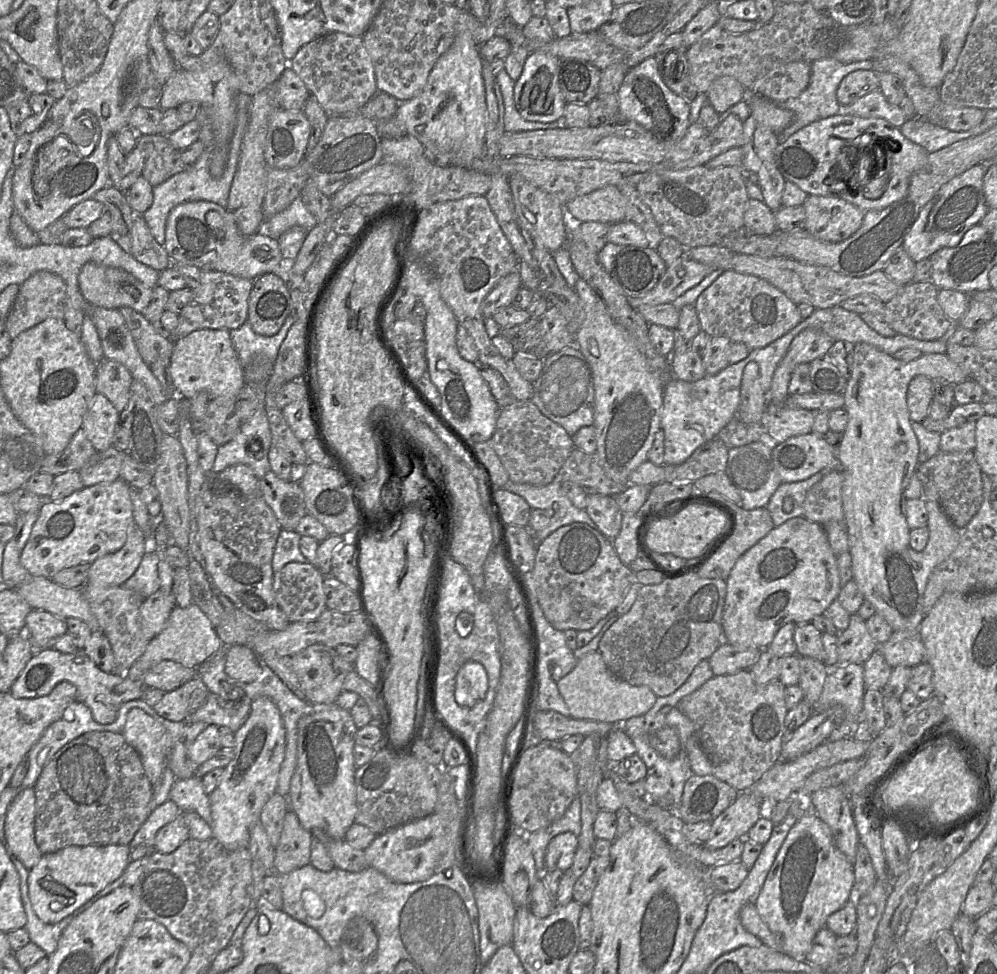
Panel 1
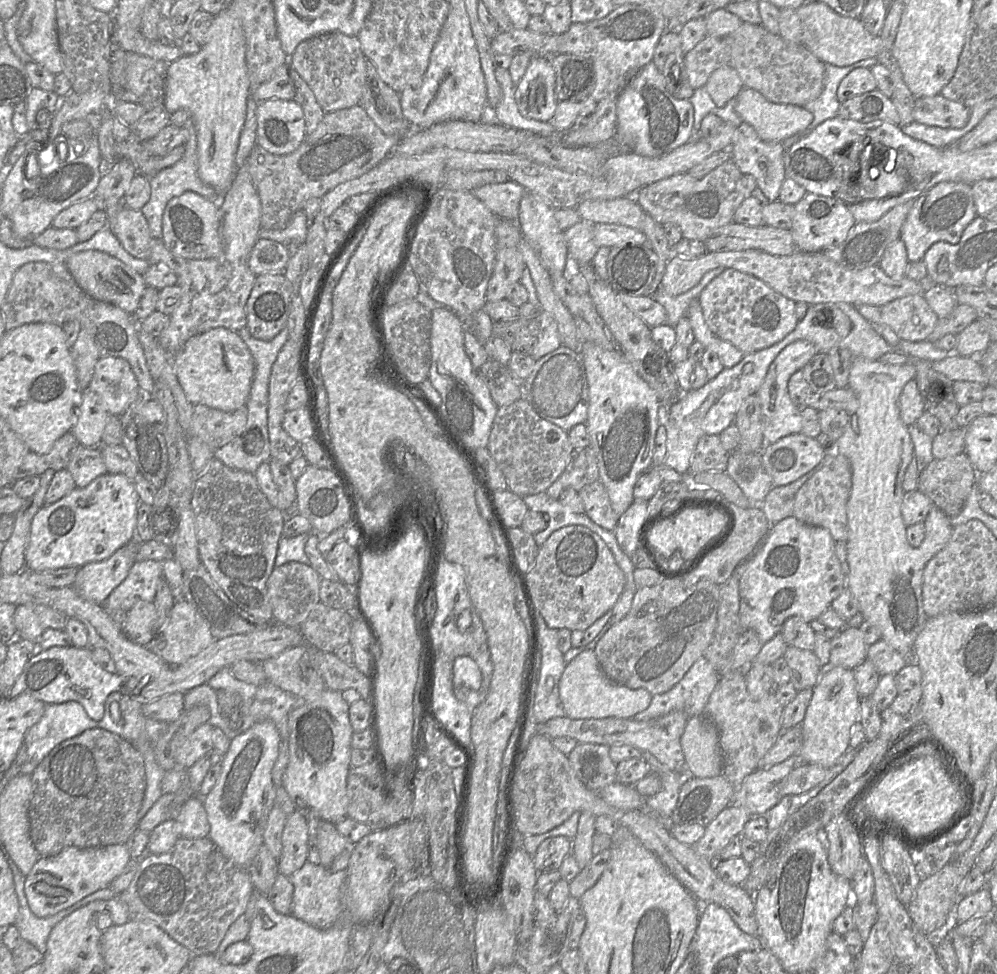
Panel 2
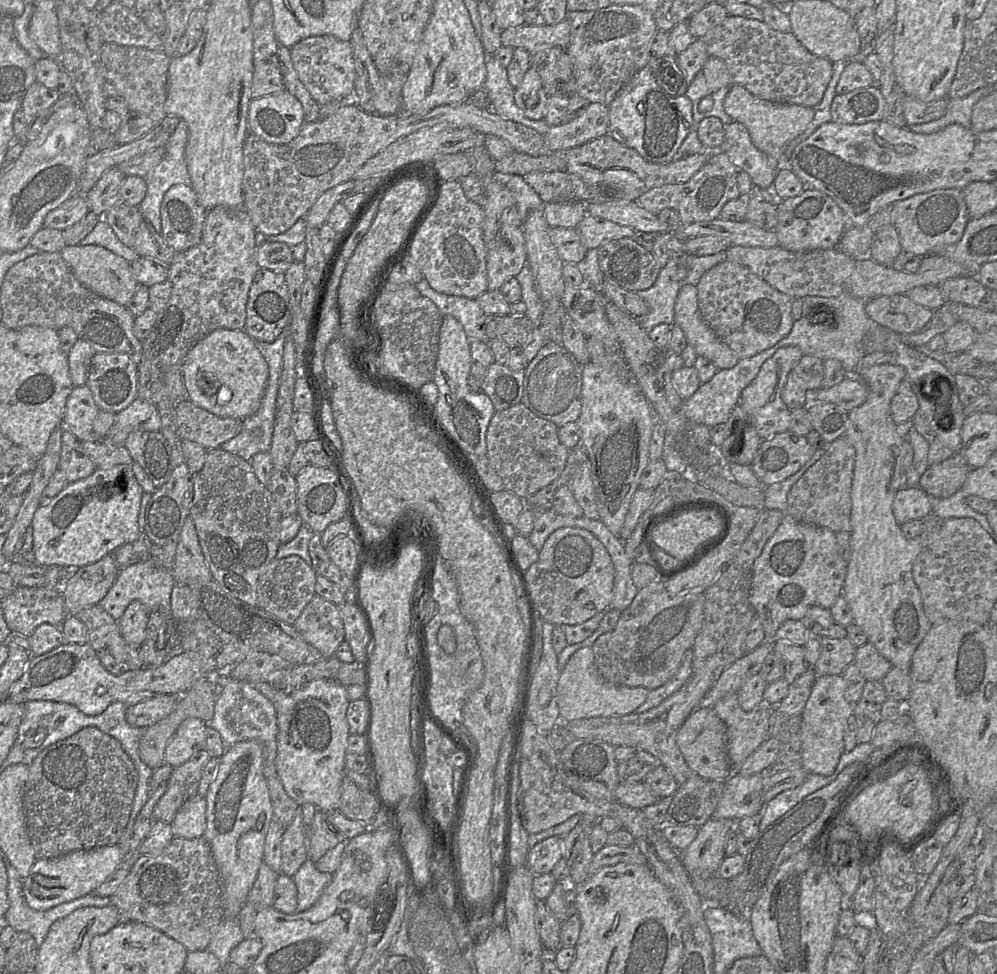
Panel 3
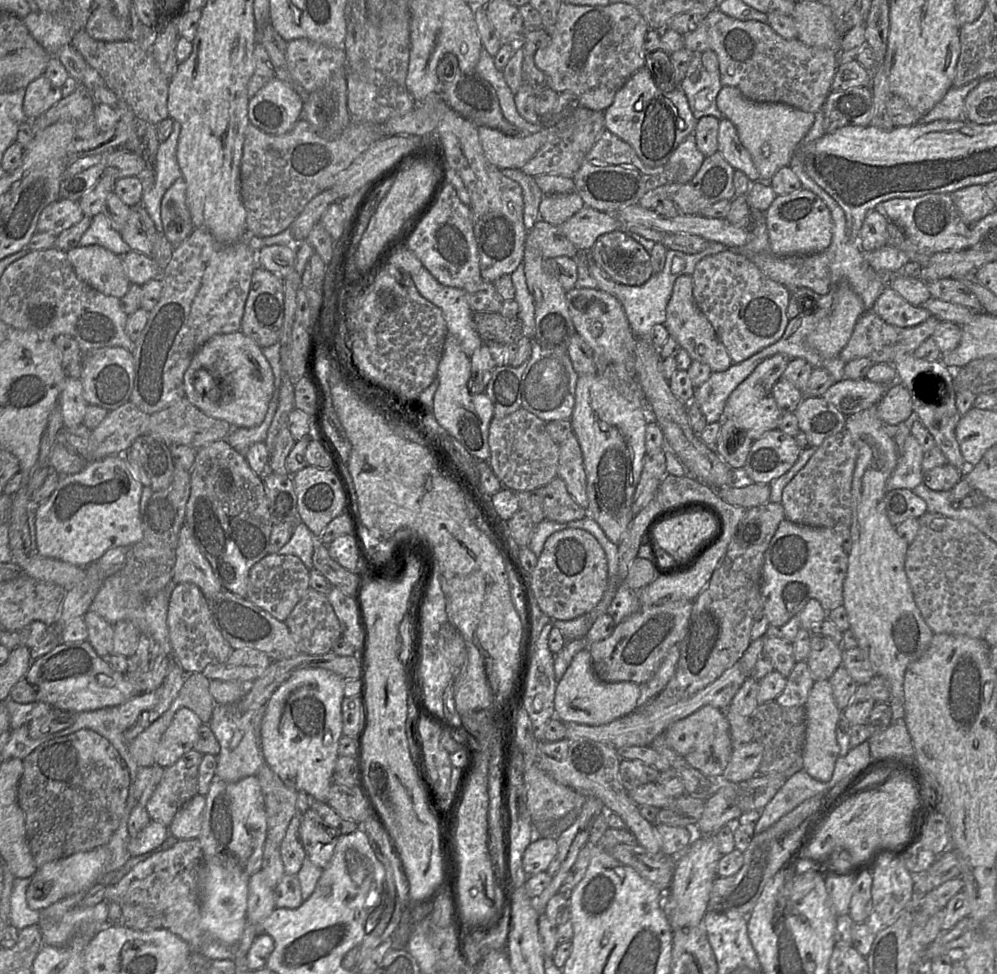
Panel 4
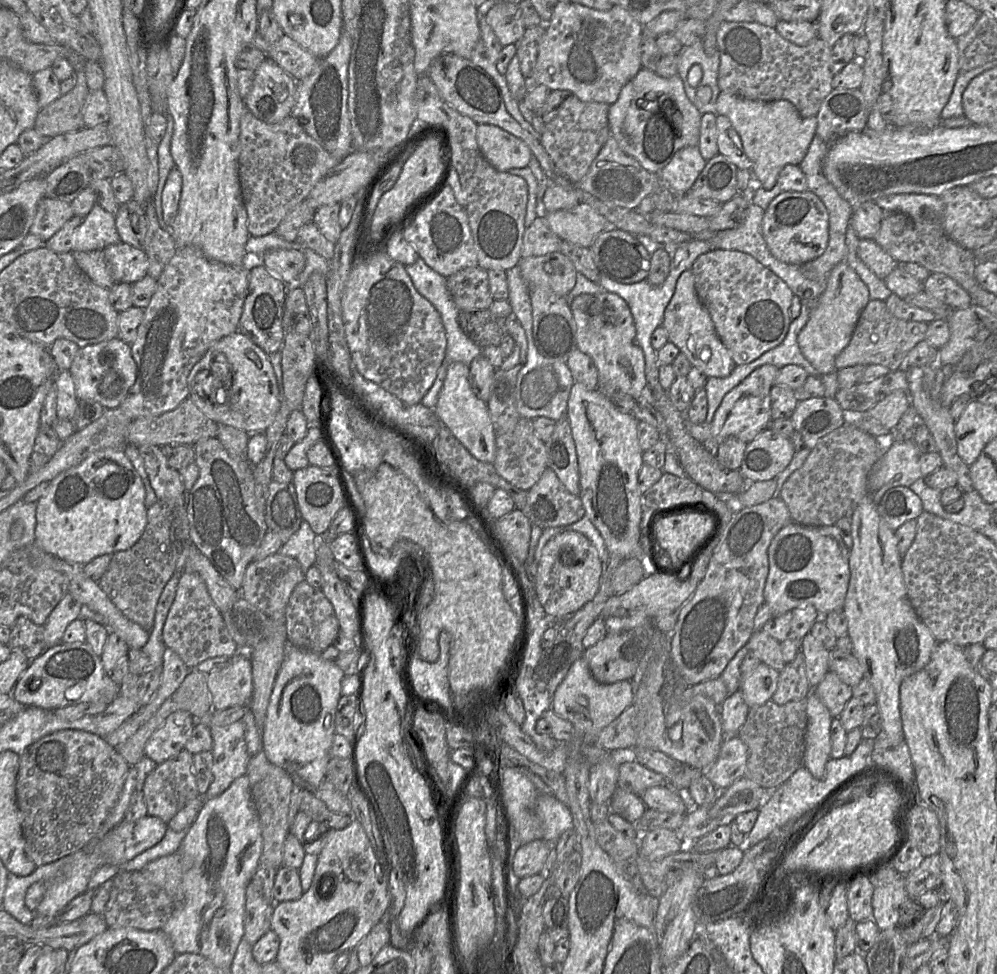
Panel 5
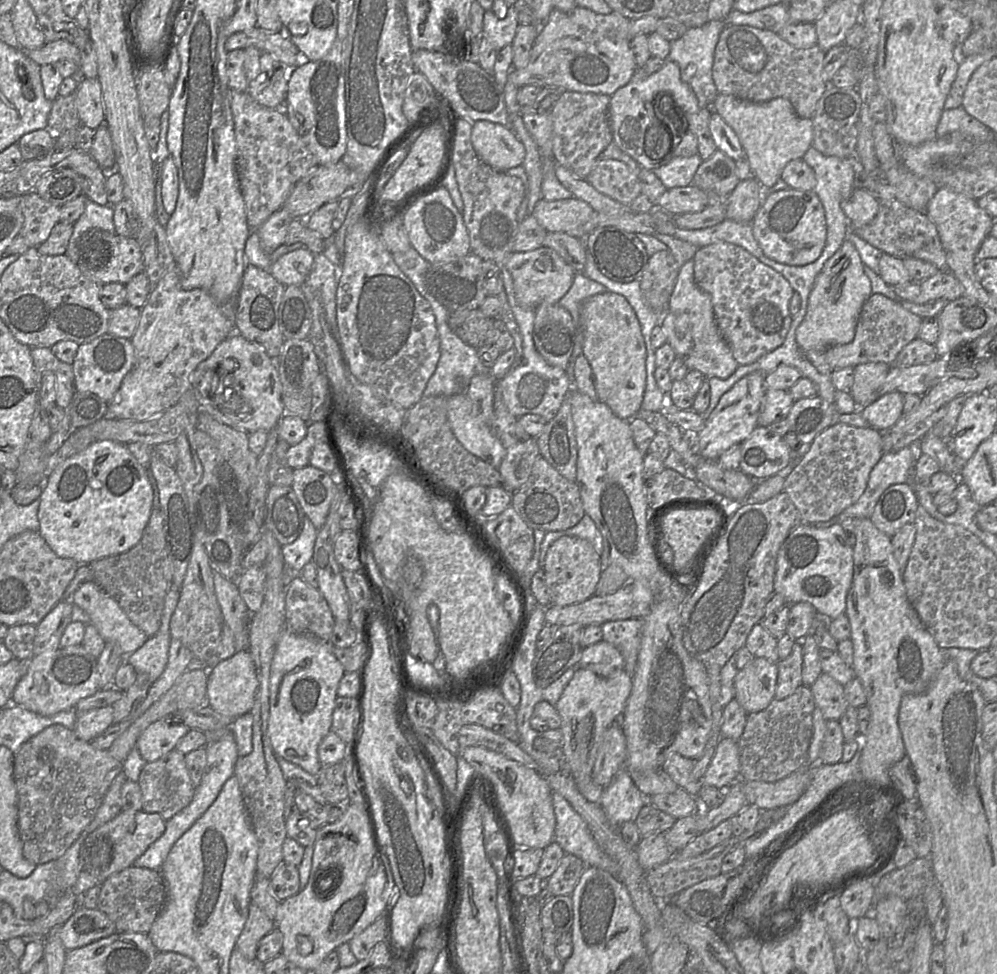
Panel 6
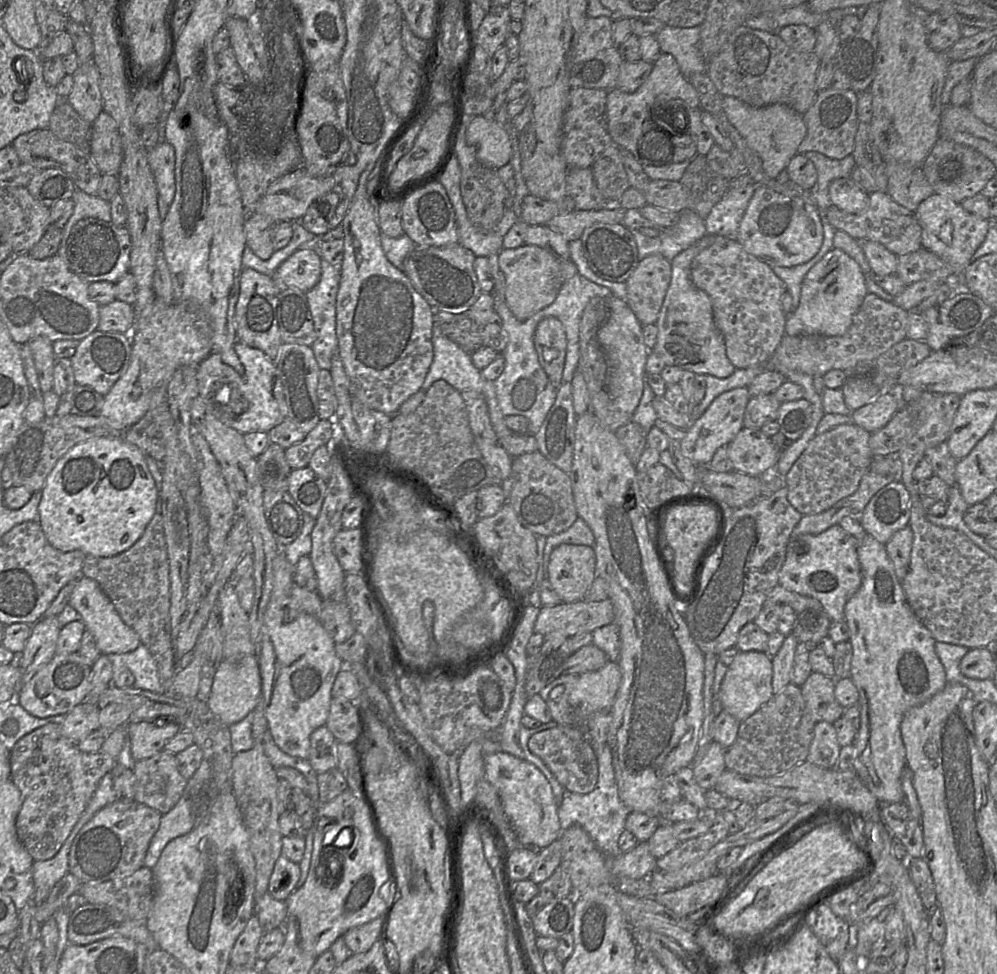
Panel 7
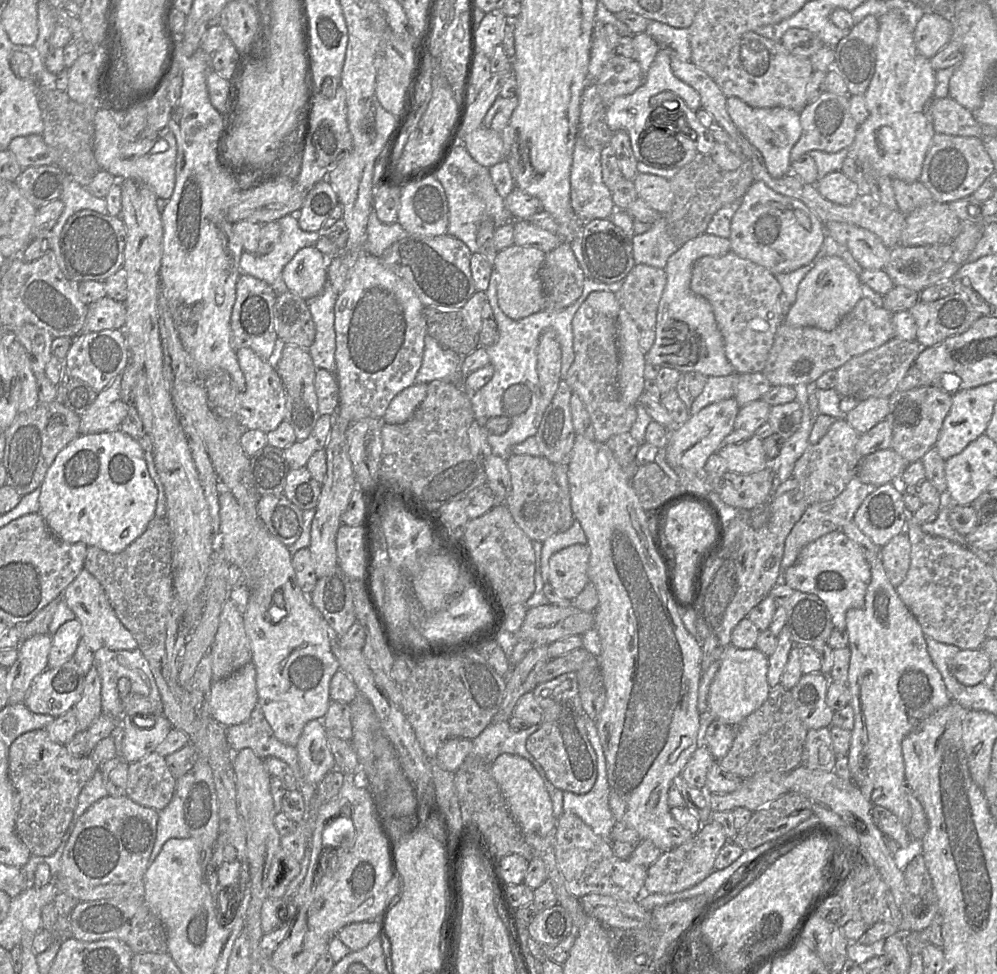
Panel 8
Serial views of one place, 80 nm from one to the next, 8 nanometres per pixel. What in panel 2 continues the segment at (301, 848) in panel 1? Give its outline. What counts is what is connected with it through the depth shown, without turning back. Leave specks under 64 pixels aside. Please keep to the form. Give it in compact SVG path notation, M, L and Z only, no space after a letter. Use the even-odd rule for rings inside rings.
M295 811L287 817L282 834L282 852L278 859L279 873L290 876L299 870L308 857L308 825L305 815Z

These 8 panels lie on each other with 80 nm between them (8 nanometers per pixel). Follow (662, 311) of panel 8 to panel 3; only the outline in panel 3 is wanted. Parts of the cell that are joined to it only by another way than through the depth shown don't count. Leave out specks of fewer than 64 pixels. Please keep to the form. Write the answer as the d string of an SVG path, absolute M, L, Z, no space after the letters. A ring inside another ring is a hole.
M683 285L674 306L674 324L678 325L689 346L698 356L712 361L718 369L734 367L740 358L723 342L702 317L698 306L697 286Z

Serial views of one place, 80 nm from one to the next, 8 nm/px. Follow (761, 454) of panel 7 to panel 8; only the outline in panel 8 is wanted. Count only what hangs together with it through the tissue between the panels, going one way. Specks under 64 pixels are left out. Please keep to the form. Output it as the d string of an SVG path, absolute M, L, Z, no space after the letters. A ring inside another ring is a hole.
M733 430L729 433L717 452L726 460L727 469L739 474L754 473L770 464L762 439L746 430Z

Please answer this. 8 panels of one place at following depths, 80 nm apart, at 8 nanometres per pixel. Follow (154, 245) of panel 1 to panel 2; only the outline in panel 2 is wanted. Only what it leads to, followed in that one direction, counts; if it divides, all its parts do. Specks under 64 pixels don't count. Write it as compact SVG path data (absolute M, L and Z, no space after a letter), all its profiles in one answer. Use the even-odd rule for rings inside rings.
M124 206L115 217L107 219L107 226L129 254L149 260L152 236L141 210Z

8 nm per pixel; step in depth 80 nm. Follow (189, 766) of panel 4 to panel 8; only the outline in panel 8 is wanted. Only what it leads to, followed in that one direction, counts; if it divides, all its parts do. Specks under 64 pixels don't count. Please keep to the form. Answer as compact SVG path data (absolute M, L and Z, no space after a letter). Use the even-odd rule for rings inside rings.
M154 751L129 764L126 795L140 805L160 811L170 802L175 782L165 757Z

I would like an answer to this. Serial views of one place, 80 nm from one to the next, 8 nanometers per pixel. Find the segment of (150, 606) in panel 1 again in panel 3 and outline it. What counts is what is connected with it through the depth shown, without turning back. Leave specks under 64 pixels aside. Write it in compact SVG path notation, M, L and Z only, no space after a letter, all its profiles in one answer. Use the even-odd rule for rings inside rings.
M134 600L117 621L122 637L131 647L139 648L144 642L150 614L142 602Z

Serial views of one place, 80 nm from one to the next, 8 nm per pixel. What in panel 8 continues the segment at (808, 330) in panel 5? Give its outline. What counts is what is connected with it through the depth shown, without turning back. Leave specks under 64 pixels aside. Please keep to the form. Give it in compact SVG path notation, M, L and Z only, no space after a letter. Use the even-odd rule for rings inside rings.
M825 256L801 280L797 298L784 316L784 322L790 326L814 326L830 331L862 297L862 283L858 274L840 257Z

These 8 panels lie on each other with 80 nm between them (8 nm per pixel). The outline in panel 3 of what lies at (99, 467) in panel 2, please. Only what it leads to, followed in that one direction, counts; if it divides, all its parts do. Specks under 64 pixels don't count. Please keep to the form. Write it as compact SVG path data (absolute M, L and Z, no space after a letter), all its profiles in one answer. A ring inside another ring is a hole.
M67 429L61 433L58 469L64 472L69 483L90 476L97 469L84 453L80 441Z

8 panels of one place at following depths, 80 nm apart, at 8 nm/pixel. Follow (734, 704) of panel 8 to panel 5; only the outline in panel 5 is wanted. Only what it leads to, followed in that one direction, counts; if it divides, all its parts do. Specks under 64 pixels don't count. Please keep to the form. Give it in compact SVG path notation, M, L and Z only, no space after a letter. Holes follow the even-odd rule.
M763 662L750 673L743 673L740 690L746 704L752 708L771 700L778 680L779 672Z

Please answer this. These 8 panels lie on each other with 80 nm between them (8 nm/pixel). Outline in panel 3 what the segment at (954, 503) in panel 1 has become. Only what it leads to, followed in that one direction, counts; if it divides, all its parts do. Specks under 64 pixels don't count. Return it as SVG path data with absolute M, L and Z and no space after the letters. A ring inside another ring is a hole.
M958 452L947 460L929 466L920 478L919 487L928 495L942 499L949 498L961 490L971 469L976 468L970 468L966 458L962 455L962 453Z

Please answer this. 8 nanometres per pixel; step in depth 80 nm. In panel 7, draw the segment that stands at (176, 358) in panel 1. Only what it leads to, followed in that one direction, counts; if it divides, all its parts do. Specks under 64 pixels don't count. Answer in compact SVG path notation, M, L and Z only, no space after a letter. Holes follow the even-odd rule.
M236 341L234 350L244 367L244 374L238 374L222 362L218 353L211 353L199 365L201 381L198 385L200 397L209 411L224 425L241 434L269 432L285 417L283 386L273 360L264 352Z

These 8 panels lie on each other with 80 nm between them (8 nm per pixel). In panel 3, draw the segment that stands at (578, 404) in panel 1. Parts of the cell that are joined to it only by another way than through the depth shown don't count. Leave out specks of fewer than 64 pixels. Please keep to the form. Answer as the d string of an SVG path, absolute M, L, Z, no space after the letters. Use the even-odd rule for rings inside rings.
M547 342L524 369L521 402L535 415L557 427L577 421L582 407L582 369L583 365L562 344Z

